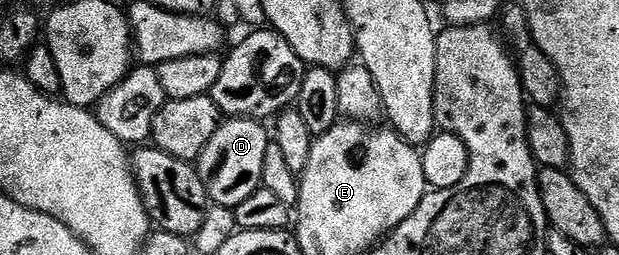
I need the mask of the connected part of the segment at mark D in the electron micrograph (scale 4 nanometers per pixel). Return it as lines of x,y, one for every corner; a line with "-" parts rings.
226,117
215,136
211,136
207,148
203,148
195,165
212,205
232,208
243,204
251,192
262,189
263,159
267,157
271,134
261,126
264,125
256,118

